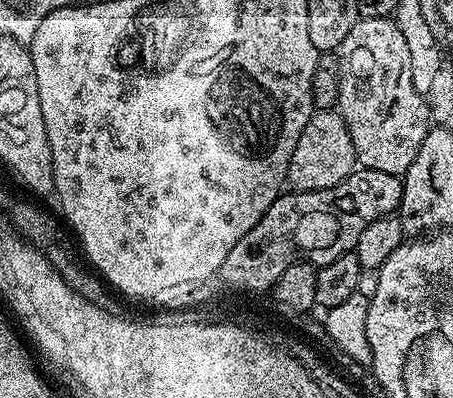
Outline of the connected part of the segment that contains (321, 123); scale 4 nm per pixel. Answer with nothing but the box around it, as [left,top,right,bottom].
[287,110,356,192]

